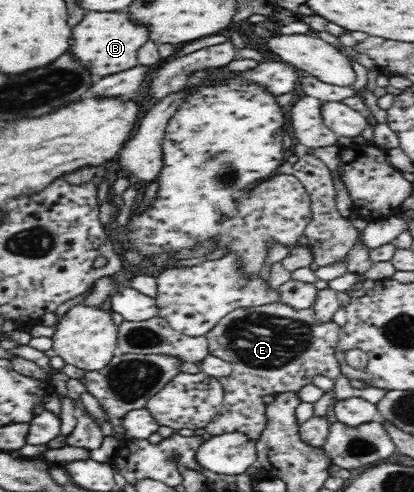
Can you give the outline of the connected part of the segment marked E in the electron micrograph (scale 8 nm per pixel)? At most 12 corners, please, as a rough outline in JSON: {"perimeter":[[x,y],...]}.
{"perimeter":[[312,307],[237,308],[206,338],[230,362],[206,437],[256,444],[264,396],[341,373]]}

